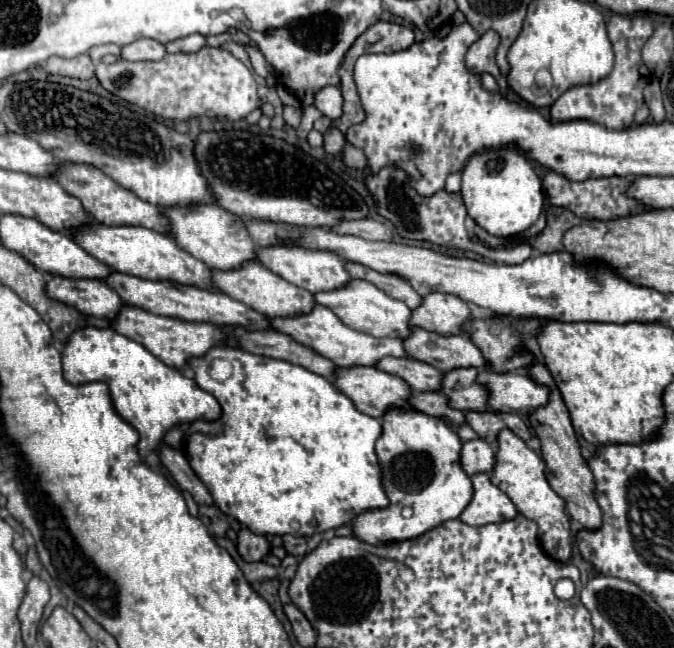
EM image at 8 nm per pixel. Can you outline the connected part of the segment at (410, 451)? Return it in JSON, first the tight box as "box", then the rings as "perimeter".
{"box":[352,409,474,545],"perimeter":[[[414,409],[388,411],[382,419],[382,435],[376,441],[376,453],[390,505],[360,513],[352,523],[354,535],[370,545],[386,545],[420,537],[444,521],[458,519],[474,493],[472,481],[460,465],[460,449],[460,437],[442,419]]]}

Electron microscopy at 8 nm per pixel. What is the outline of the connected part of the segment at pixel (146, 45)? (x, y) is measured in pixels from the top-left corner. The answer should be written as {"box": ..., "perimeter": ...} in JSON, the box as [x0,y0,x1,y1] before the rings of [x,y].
{"box":[120,39,166,61],"perimeter":[[[136,39],[122,47],[120,59],[126,61],[156,61],[166,55],[164,45],[154,39]]]}

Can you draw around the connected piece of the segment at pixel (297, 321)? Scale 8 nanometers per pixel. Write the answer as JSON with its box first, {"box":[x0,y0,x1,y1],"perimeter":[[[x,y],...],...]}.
{"box":[272,305,406,367],"perimeter":[[[316,305],[312,313],[300,315],[300,317],[284,317],[284,319],[272,319],[272,327],[280,333],[292,335],[292,339],[300,339],[306,347],[312,347],[314,351],[320,351],[326,359],[332,359],[338,367],[356,367],[356,365],[370,365],[374,367],[382,357],[406,357],[404,345],[400,339],[380,339],[370,333],[362,333],[356,329],[350,329],[344,325],[328,307]]]}

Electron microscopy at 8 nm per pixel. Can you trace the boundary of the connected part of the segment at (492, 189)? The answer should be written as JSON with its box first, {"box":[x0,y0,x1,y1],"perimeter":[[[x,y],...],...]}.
{"box":[460,147,544,237],"perimeter":[[[506,147],[474,155],[462,171],[460,193],[468,215],[494,237],[510,237],[526,231],[536,223],[544,205],[542,185],[532,165],[522,153]]]}

